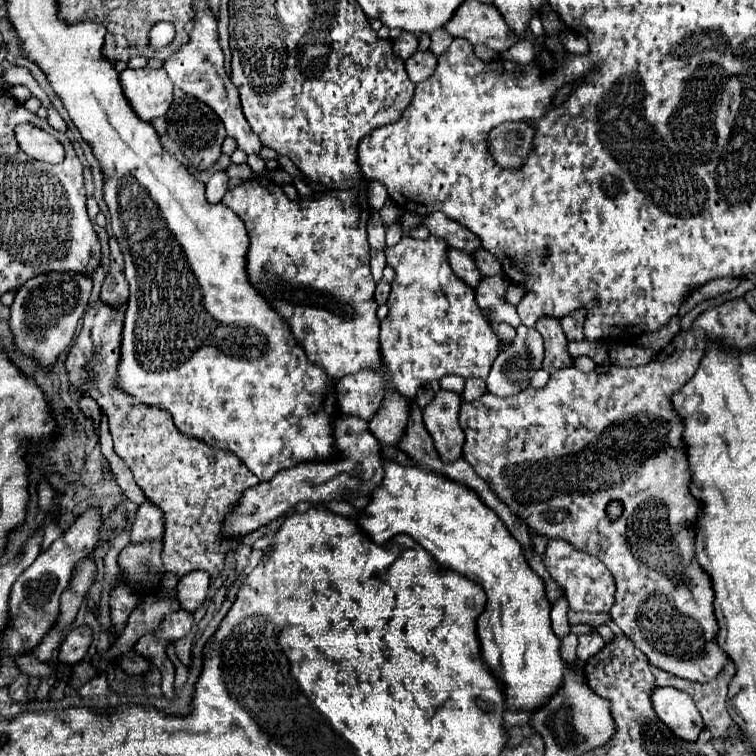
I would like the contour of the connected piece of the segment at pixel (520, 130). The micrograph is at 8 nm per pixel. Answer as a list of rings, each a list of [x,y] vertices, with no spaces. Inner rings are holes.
[[[507,121],[499,127],[493,127],[487,139],[487,149],[495,163],[503,169],[519,169],[525,157],[533,149],[535,125],[527,121]]]

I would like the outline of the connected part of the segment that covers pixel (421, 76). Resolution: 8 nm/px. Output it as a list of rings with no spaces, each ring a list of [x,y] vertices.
[[[417,51],[405,63],[407,63],[409,79],[413,83],[421,83],[421,81],[429,79],[429,75],[433,75],[433,71],[437,69],[437,57],[431,51]]]

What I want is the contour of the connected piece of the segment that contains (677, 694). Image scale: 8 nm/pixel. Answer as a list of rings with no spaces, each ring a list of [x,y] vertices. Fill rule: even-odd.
[[[655,687],[651,707],[657,717],[679,737],[695,741],[703,729],[703,719],[689,695],[675,687]]]

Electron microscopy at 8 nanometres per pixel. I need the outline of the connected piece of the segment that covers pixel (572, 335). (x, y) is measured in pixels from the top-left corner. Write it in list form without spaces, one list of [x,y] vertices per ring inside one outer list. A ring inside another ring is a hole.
[[[579,307],[575,309],[573,313],[561,317],[561,325],[563,325],[563,331],[567,335],[567,339],[575,339],[575,341],[581,341],[583,339],[583,323],[587,319],[587,309],[585,307]]]

